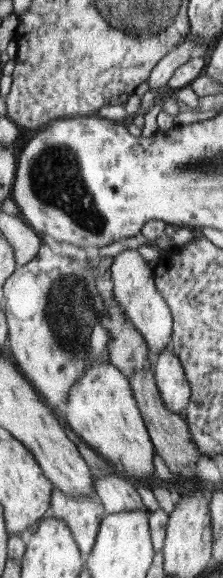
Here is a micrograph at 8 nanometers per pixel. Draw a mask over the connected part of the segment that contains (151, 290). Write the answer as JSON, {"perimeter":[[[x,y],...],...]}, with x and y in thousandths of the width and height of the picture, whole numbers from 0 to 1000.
{"perimeter":[[[556,431],[511,445],[493,460],[507,488],[507,509],[520,516],[547,543],[565,543],[565,554],[592,557],[592,564],[646,581],[664,595],[664,619],[691,633],[704,616],[726,606],[762,600],[776,578],[776,550],[749,522],[700,502],[691,471],[610,431]]]}

